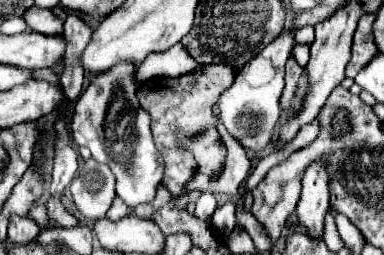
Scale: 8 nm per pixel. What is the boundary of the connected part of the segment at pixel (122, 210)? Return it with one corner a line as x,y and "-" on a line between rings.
116,196
116,200
114,200
114,204
112,204
112,208
108,210
108,220
112,220
112,222
118,222
120,218
124,218
124,216
128,216
128,206

